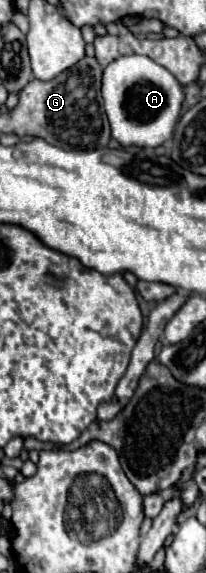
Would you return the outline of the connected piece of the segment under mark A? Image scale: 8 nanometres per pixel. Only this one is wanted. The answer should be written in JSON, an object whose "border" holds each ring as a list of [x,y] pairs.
{"border":[[[126,55],[104,67],[102,99],[110,123],[110,135],[120,145],[154,149],[166,143],[174,133],[184,101],[184,87],[170,71],[154,63],[150,57]]]}

